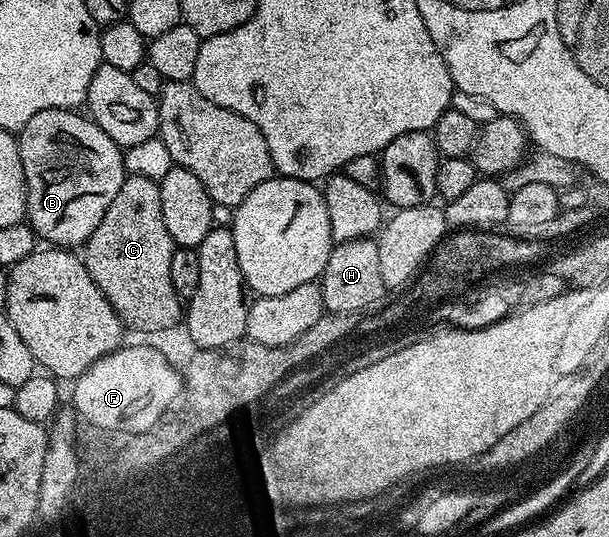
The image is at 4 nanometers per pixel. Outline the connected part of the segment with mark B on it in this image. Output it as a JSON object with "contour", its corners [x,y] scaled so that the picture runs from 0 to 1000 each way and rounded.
{"contour":[[[69,203],[69,210],[56,210],[56,218],[49,218],[49,225],[43,225],[43,233],[30,248],[36,315],[43,322],[43,345],[46,346],[46,399],[43,413],[57,432],[61,447],[71,449],[87,462],[125,464],[143,453],[148,434],[154,434],[154,426],[161,426],[161,412],[167,412],[167,397],[174,397],[174,389],[181,389],[181,374],[187,374],[194,352],[200,352],[200,337],[207,331],[204,281],[200,276],[187,261],[182,261],[149,218],[136,214],[136,222],[130,214],[131,210],[125,203],[117,207],[110,207],[108,203]]]}

